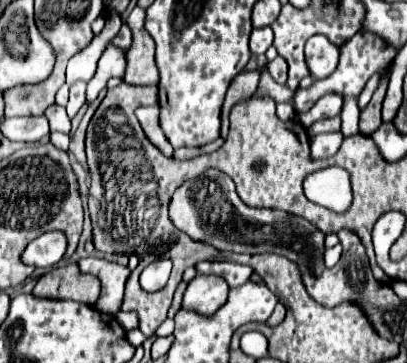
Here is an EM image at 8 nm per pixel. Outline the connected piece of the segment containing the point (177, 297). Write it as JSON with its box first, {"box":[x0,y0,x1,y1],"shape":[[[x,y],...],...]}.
{"box":[168,281,187,316],"shape":[[[181,281],[178,285],[172,300],[172,305],[168,311],[168,316],[175,316],[176,313],[181,309],[183,294],[186,290],[187,283],[185,281]]]}

